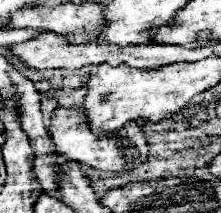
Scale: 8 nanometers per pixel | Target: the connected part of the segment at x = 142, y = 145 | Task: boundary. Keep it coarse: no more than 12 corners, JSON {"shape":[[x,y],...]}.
{"shape":[[57,108],[57,154],[129,172],[149,158],[137,122],[97,138],[81,108]]}

